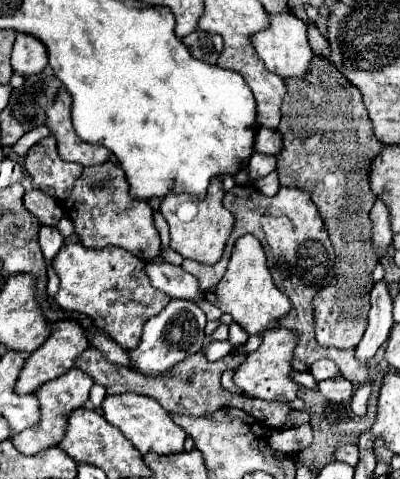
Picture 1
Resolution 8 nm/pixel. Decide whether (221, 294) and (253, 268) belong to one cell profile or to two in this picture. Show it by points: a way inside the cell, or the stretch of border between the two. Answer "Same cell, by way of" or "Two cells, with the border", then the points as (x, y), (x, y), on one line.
Same cell, by way of (237, 283)

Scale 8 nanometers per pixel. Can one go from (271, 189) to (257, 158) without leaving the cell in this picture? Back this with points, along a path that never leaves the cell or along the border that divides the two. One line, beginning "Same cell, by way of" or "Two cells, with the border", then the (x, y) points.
Two cells, with the border (253, 182), (256, 182), (258, 179), (260, 179), (260, 177), (265, 177), (266, 175), (268, 175), (268, 173), (272, 173), (272, 171), (275, 170)

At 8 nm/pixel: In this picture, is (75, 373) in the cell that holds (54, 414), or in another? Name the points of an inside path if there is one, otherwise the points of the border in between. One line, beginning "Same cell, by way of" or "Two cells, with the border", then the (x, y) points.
Same cell, by way of (76, 399), (74, 391)

